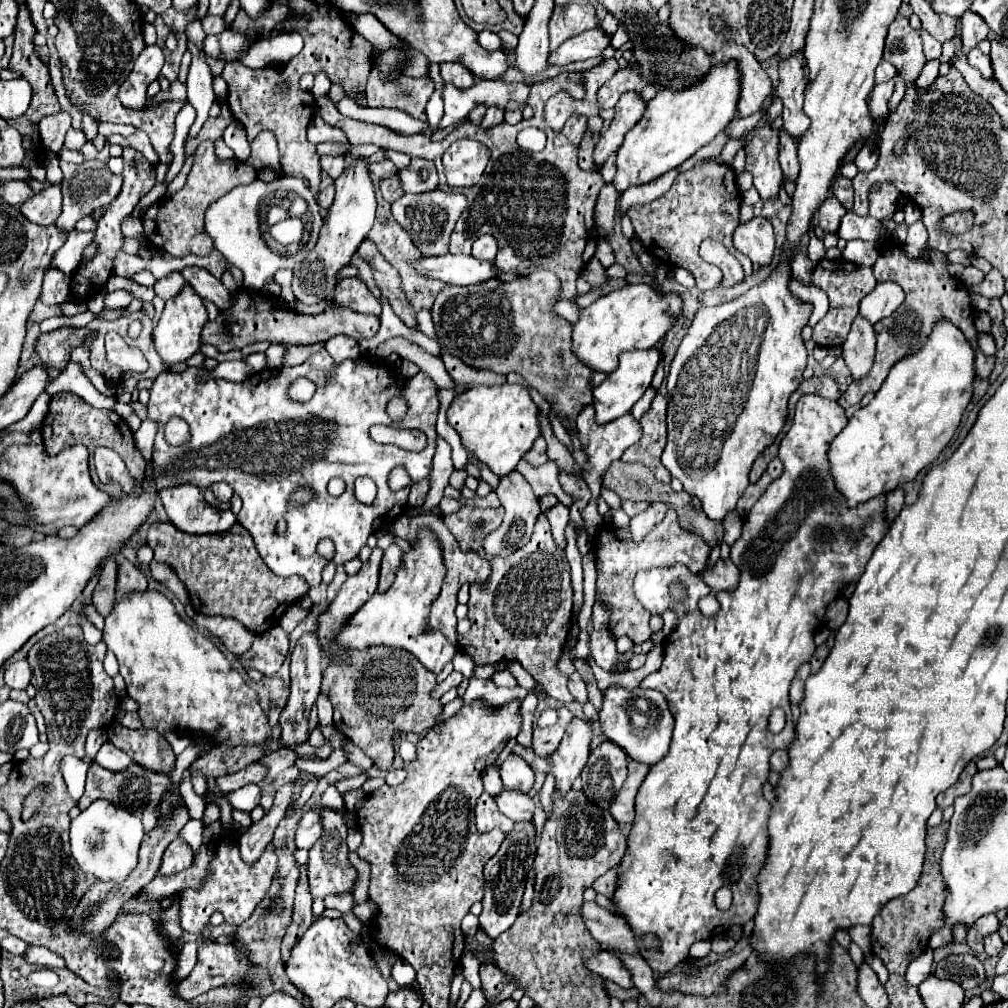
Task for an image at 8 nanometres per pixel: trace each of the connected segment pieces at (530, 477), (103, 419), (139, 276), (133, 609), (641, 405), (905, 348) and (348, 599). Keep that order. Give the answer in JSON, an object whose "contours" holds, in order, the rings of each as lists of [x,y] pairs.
{"contours":[[[[520,461],[514,470],[517,470],[525,477],[525,481],[533,487],[537,497],[553,493],[564,506],[567,508],[572,506],[574,499],[561,489],[559,479],[557,479],[559,469],[557,469],[557,465],[553,461],[547,461],[547,463],[539,465],[539,467],[529,465],[527,461]]],[[[57,393],[51,397],[49,413],[43,421],[41,435],[43,435],[43,445],[45,445],[49,455],[57,455],[71,445],[85,445],[85,447],[89,447],[89,457],[93,457],[93,449],[103,445],[103,447],[111,447],[113,451],[117,451],[121,455],[121,459],[127,463],[129,473],[139,483],[145,477],[145,461],[135,447],[135,441],[133,441],[133,435],[131,435],[127,423],[117,413],[113,413],[109,409],[91,407],[75,393]]],[[[143,269],[139,273],[133,273],[129,279],[133,279],[139,285],[147,285],[147,287],[153,287],[155,285],[155,277],[153,277],[153,273],[149,269]]],[[[133,591],[115,599],[109,617],[103,627],[103,641],[119,661],[119,673],[127,683],[127,695],[139,703],[139,717],[147,729],[159,733],[175,731],[177,727],[197,729],[203,735],[217,737],[225,745],[253,745],[269,739],[277,739],[280,725],[269,727],[263,709],[259,707],[257,693],[245,685],[237,669],[231,667],[227,657],[199,631],[187,625],[177,613],[173,603],[159,591]]],[[[649,387],[649,391],[645,391],[645,395],[633,405],[633,409],[631,409],[631,415],[633,417],[637,417],[637,419],[641,419],[643,417],[643,413],[649,409],[649,405],[651,405],[651,399],[655,397],[655,389],[653,387]]],[[[887,243],[889,249],[883,249],[877,263],[873,265],[873,275],[877,281],[893,281],[897,283],[903,291],[905,291],[905,301],[899,305],[899,309],[881,319],[879,323],[875,323],[875,335],[877,335],[877,355],[875,355],[875,363],[873,369],[869,371],[869,375],[865,379],[853,381],[847,391],[845,391],[845,401],[849,405],[857,405],[861,401],[861,397],[865,393],[875,393],[881,383],[885,381],[885,377],[889,375],[889,369],[903,357],[909,357],[913,353],[917,353],[923,345],[925,339],[931,335],[931,329],[937,321],[947,319],[951,321],[957,329],[963,331],[963,335],[967,339],[971,339],[971,347],[975,351],[975,377],[977,379],[987,379],[989,373],[993,371],[995,365],[995,357],[989,357],[977,347],[977,329],[973,325],[973,313],[975,309],[971,307],[971,299],[969,299],[969,291],[967,287],[951,277],[945,269],[947,265],[947,255],[943,255],[941,251],[929,251],[933,261],[925,263],[925,261],[911,261],[909,257],[905,257],[901,253],[901,245],[899,243]]],[[[375,547],[369,561],[363,563],[361,571],[343,583],[333,603],[329,603],[329,607],[319,615],[315,631],[317,631],[317,637],[321,639],[323,651],[325,647],[329,647],[329,643],[333,643],[333,631],[337,631],[337,627],[341,627],[341,623],[345,623],[349,615],[355,615],[377,591],[381,557],[383,557],[383,551]]]]}

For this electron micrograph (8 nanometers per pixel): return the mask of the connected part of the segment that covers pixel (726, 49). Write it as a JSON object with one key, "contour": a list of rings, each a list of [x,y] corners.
{"contour":[[[725,33],[725,45],[713,53],[715,63],[725,63],[725,59],[737,59],[737,67],[741,67],[741,99],[737,103],[737,111],[739,117],[749,117],[761,109],[763,99],[775,89],[759,61],[749,55],[745,47],[735,45],[729,39],[729,33]]]}

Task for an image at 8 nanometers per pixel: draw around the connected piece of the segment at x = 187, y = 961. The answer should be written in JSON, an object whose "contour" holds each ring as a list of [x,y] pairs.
{"contour":[[[201,937],[197,941],[189,941],[183,945],[177,960],[177,966],[172,973],[173,980],[178,984],[185,979],[197,963],[197,947],[207,943],[209,939]]]}

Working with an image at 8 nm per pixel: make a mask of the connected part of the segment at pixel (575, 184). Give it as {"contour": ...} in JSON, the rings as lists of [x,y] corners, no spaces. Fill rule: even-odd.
{"contour":[[[561,73],[555,79],[531,85],[529,101],[537,101],[537,103],[529,103],[529,105],[535,105],[533,119],[525,119],[517,125],[499,123],[489,129],[481,129],[481,127],[475,127],[473,123],[465,123],[465,125],[459,125],[453,133],[449,133],[441,141],[433,141],[425,135],[403,137],[389,129],[383,129],[380,125],[343,117],[335,109],[333,101],[329,101],[327,97],[315,99],[315,105],[323,121],[331,127],[341,129],[352,144],[373,144],[377,147],[403,151],[411,157],[433,159],[439,171],[441,191],[455,191],[447,185],[443,175],[443,165],[441,165],[443,151],[453,141],[463,137],[485,143],[491,149],[489,169],[483,173],[483,179],[477,185],[469,189],[461,189],[461,193],[467,197],[467,207],[453,229],[453,235],[449,241],[449,252],[470,255],[475,237],[489,233],[499,243],[499,253],[497,253],[499,271],[513,271],[517,275],[529,275],[537,269],[553,271],[561,279],[561,299],[573,299],[577,295],[575,281],[581,269],[585,267],[585,263],[589,263],[589,259],[593,257],[597,247],[597,227],[593,219],[593,207],[595,207],[599,189],[603,187],[603,179],[599,173],[581,171],[581,167],[577,165],[577,147],[587,129],[587,117],[571,115],[565,127],[559,133],[555,133],[545,123],[543,109],[547,99],[559,91],[567,91],[573,99],[583,99],[585,89],[579,77],[581,75],[577,73]],[[525,127],[537,127],[545,131],[547,147],[541,153],[531,153],[517,145],[515,137]]]}

